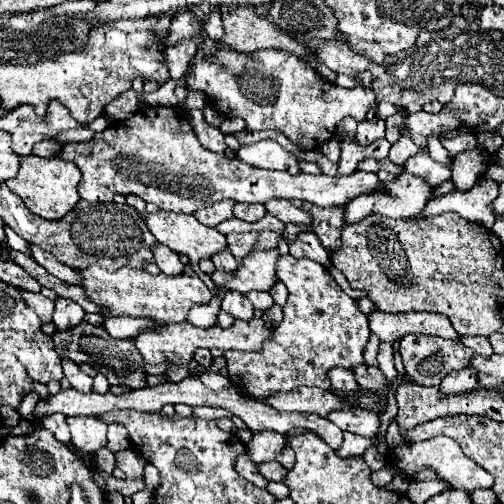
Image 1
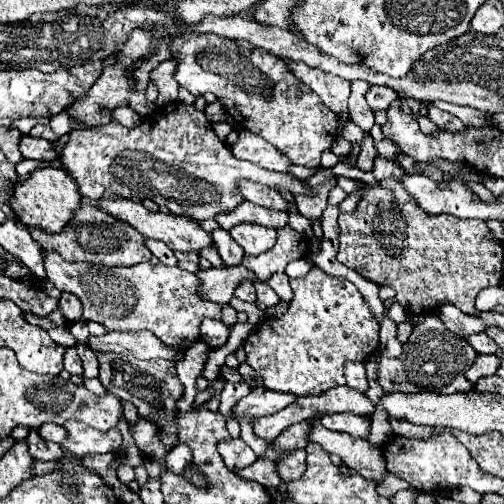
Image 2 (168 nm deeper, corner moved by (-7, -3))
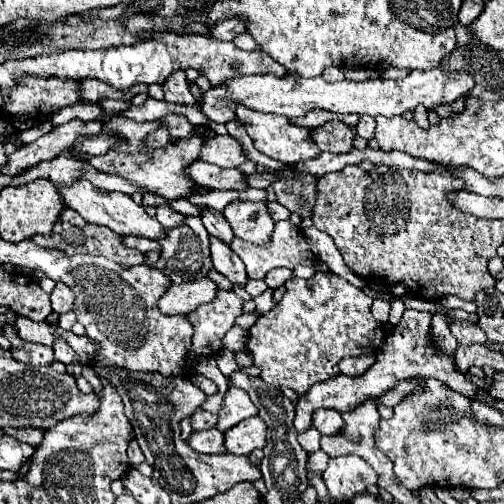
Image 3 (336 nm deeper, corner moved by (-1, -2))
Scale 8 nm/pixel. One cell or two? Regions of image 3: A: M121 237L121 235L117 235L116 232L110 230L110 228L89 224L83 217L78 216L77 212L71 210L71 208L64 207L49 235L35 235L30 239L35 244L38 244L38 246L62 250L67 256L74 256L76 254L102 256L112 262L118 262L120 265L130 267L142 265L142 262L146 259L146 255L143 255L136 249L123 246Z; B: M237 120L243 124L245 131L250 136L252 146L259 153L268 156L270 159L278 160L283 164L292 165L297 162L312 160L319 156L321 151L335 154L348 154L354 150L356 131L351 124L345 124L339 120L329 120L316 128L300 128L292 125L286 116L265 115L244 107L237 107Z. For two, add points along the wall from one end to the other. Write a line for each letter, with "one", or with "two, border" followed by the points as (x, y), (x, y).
A: one
B: two, border (312, 129), (309, 137), (322, 150)

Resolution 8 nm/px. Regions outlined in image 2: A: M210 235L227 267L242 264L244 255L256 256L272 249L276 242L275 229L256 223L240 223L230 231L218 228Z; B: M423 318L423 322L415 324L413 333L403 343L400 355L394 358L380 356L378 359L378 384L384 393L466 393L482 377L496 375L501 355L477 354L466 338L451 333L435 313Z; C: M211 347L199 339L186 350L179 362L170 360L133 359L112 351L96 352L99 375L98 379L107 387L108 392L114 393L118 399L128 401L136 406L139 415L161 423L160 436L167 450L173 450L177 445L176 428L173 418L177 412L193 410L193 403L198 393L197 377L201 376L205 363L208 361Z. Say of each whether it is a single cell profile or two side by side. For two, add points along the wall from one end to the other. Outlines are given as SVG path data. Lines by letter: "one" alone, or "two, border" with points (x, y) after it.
A: two, border (229, 231), (228, 233), (231, 238), (242, 249), (244, 254)
B: two, border (478, 354), (464, 372), (464, 376), (472, 383)
C: two, border (175, 362), (176, 376), (183, 387), (183, 393), (174, 403), (178, 411)

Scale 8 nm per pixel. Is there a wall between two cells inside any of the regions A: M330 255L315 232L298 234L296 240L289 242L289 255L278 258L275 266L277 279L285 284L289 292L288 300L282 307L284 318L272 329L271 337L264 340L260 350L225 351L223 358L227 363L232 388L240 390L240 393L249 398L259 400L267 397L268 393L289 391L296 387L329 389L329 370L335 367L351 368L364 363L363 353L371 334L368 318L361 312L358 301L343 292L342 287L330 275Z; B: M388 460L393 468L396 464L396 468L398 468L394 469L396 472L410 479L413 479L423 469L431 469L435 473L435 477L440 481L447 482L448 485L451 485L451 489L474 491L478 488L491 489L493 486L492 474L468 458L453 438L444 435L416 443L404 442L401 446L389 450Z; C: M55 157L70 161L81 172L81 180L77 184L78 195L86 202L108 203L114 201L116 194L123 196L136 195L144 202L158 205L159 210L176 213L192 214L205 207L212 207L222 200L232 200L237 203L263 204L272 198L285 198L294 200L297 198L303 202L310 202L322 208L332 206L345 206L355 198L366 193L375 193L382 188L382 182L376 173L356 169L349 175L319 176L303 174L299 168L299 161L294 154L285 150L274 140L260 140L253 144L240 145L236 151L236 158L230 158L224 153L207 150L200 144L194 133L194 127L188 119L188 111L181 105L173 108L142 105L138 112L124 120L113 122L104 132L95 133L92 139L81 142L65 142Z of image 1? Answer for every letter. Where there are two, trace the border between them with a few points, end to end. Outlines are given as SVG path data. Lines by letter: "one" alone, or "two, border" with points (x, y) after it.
A: two, border (289, 255), (298, 258), (307, 257), (314, 259), (328, 269)
B: one
C: two, border (236, 157), (249, 165), (284, 170), (292, 174), (300, 173)

